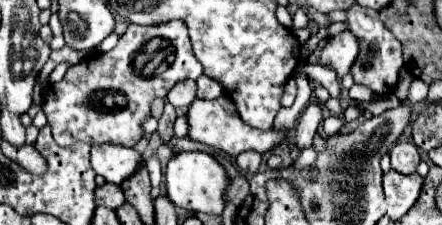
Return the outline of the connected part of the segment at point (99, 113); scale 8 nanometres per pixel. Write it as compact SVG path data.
M183 20L159 26L131 24L115 50L71 66L61 82L49 86L41 110L61 146L87 142L133 148L143 138L143 122L149 116L151 102L165 98L177 80L197 80L201 74L203 66L193 56Z

